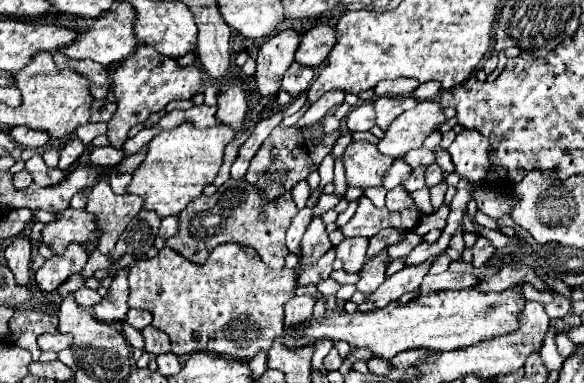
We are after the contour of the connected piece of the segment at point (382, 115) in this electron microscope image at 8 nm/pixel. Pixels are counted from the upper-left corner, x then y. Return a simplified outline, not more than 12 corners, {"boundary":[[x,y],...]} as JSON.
{"boundary":[[382,96],[372,104],[376,124],[386,130],[394,118],[414,108],[412,96]]}

